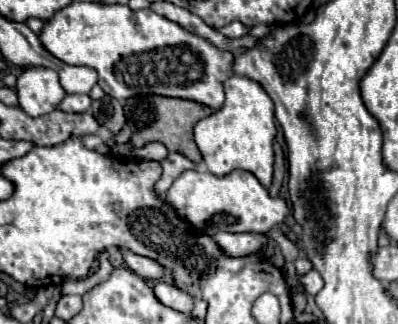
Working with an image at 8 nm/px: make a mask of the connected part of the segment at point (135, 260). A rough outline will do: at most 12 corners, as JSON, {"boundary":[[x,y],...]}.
{"boundary":[[126,253],[128,269],[144,279],[160,279],[166,269],[148,257]]}

